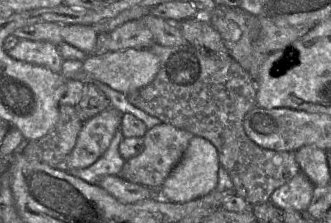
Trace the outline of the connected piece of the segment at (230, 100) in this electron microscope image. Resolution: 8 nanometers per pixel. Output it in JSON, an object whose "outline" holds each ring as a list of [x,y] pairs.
{"outline":[[[154,42],[148,49],[159,58],[159,71],[151,83],[126,95],[128,101],[161,122],[186,130],[212,143],[218,152],[220,166],[224,167],[233,181],[236,195],[242,197],[250,206],[266,203],[276,189],[300,172],[295,152],[265,149],[247,136],[243,122],[246,114],[257,106],[256,82],[235,59],[230,55],[204,55],[191,45],[166,47]]]}

